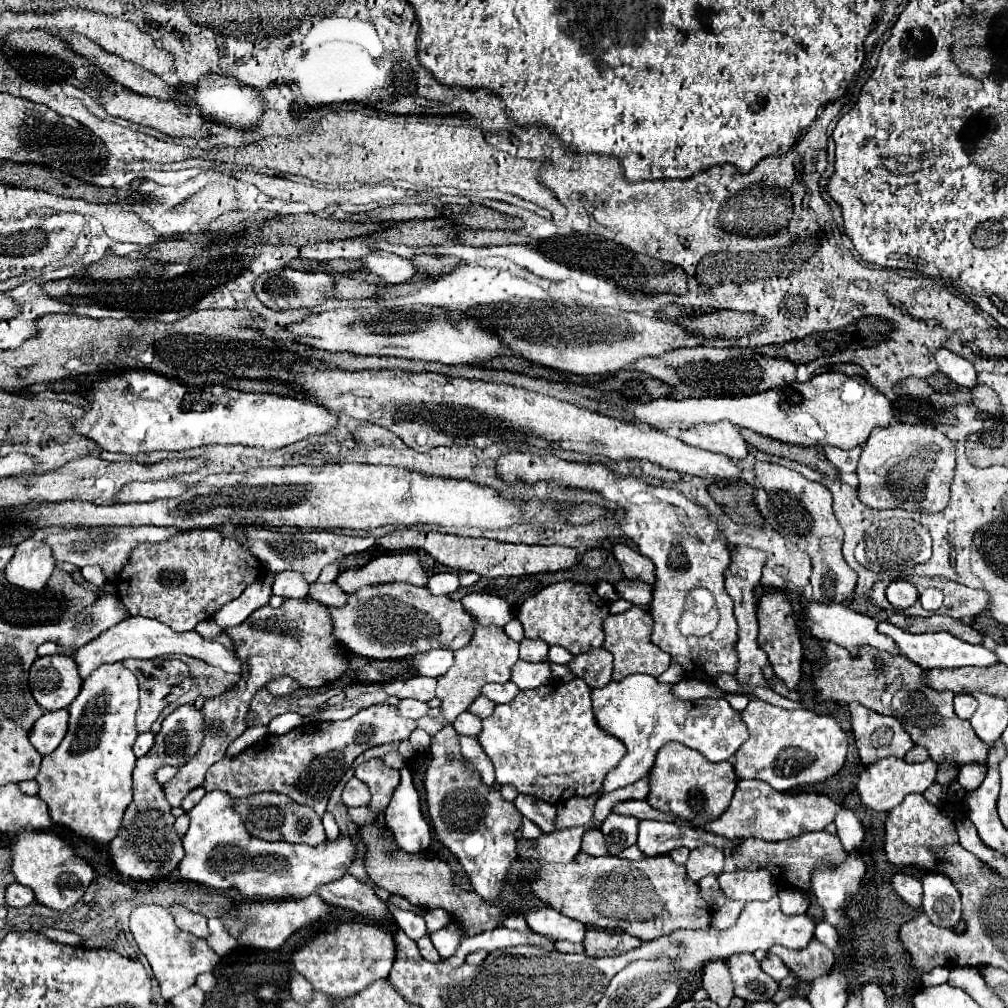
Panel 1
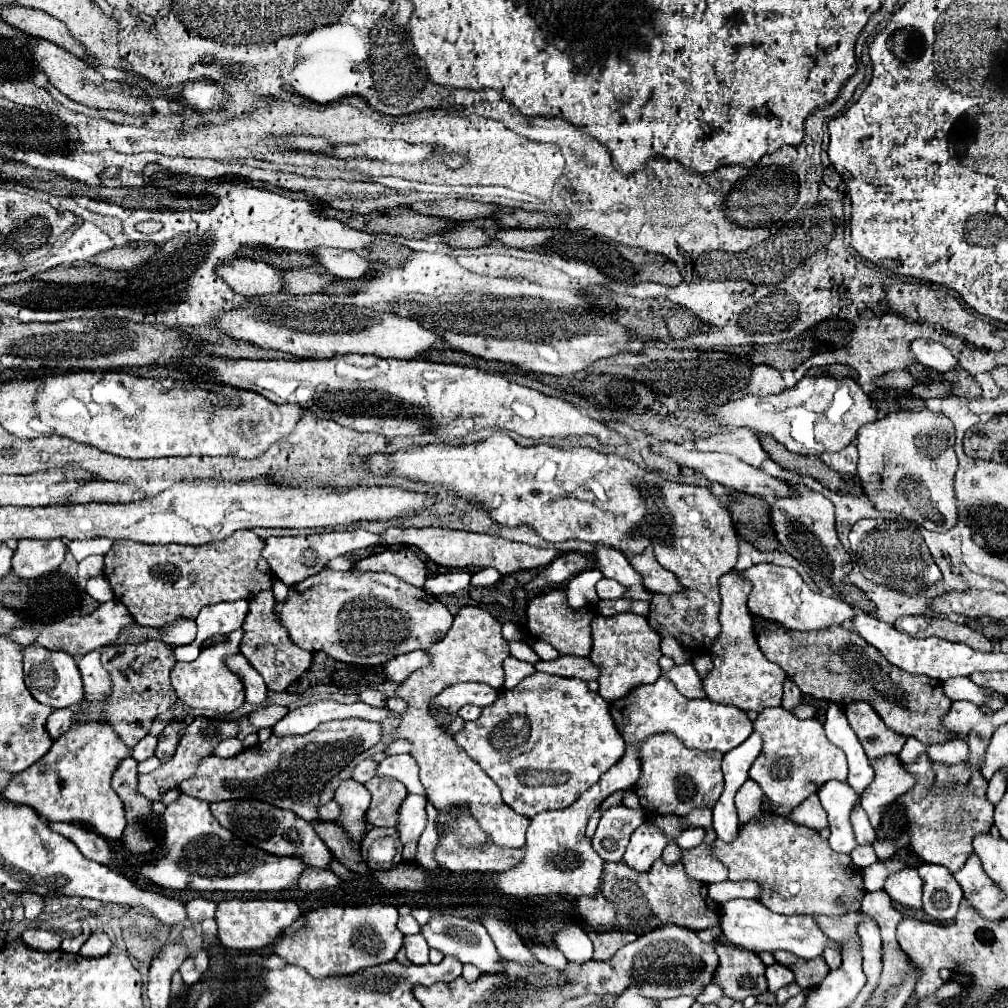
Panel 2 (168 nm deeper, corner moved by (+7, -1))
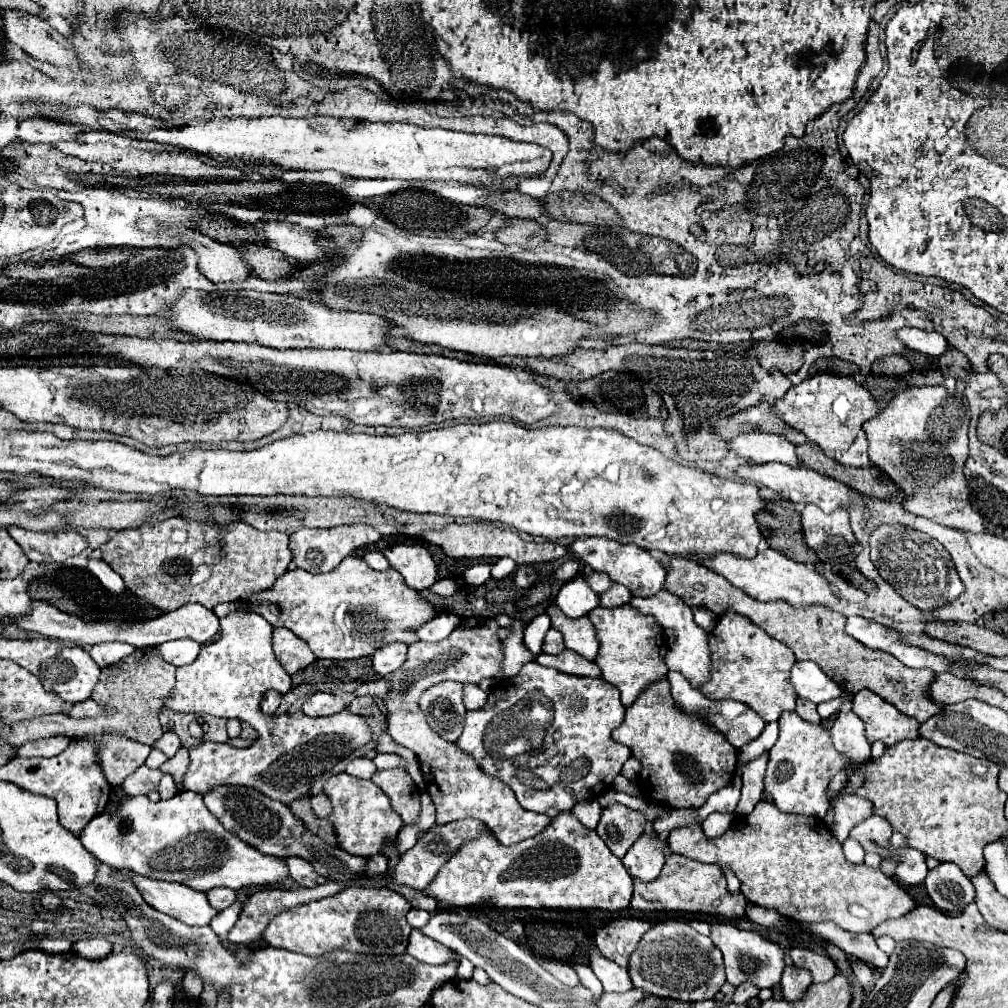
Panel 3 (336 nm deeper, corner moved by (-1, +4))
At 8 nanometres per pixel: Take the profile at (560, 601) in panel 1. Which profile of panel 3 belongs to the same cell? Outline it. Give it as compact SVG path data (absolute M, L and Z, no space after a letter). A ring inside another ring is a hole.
M552 610L552 626L564 634L564 642L568 650L578 652L586 660L594 660L598 654L598 640L592 622L588 616L570 620L560 614L560 610Z

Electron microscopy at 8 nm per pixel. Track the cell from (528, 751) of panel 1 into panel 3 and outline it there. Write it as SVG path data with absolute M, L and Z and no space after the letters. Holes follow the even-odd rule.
M528 662L514 678L492 684L484 708L466 712L464 732L456 740L456 746L472 756L484 774L508 784L522 808L556 818L558 814L572 810L580 800L596 798L612 786L624 762L630 758L628 746L610 738L612 730L618 728L622 720L624 706L620 702L620 692L604 678L564 676L538 662Z

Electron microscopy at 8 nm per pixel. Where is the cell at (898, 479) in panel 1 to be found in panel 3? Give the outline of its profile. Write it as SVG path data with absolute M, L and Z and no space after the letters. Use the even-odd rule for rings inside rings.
M910 386L902 392L898 392L884 410L880 410L872 420L864 422L864 432L868 436L870 448L870 460L880 466L906 494L906 500L902 506L916 514L924 516L928 520L934 520L948 528L958 528L964 532L986 532L984 520L978 512L972 510L968 502L968 488L966 478L962 474L964 462L968 458L968 422L970 422L970 408L964 394L954 392L950 394L944 386Z

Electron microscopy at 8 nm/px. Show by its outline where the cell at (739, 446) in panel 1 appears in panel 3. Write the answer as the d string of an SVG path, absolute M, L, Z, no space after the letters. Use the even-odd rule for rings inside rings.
M742 434L730 442L730 450L738 452L742 458L754 464L766 462L782 462L788 466L798 466L800 460L796 456L796 446L778 434Z

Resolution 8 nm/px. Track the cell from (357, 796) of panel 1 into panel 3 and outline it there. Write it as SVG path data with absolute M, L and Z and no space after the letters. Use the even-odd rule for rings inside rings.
M342 772L326 780L324 794L332 802L332 812L326 820L336 832L338 846L354 856L370 858L374 854L380 854L384 846L396 838L404 824L402 818L390 806L390 798L372 780L360 780Z

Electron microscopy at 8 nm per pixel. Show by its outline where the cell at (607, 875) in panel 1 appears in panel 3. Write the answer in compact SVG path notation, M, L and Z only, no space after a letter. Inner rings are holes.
M670 854L662 868L662 874L656 882L636 882L634 880L634 896L630 902L632 910L654 912L654 910L674 910L674 912L702 912L724 918L742 918L748 906L748 898L744 894L732 894L726 888L726 878L716 864L702 864L696 860L688 860L678 854Z

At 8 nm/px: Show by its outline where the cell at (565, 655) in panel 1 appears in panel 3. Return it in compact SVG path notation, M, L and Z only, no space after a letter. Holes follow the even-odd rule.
M554 628L548 630L546 638L544 638L544 644L542 644L542 650L546 654L560 654L564 650L564 640L562 640L562 634Z

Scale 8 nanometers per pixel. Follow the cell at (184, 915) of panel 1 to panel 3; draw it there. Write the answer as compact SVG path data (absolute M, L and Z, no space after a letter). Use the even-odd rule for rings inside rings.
M214 888L214 890L206 892L206 896L212 902L212 906L216 906L216 910L224 910L236 900L236 890L232 890L232 888Z

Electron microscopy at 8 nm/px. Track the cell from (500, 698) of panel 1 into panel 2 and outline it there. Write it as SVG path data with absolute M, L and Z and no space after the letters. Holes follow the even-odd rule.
M456 683L448 689L444 689L436 699L430 703L430 713L444 725L458 715L458 709L462 705L478 705L488 707L492 705L500 695L500 689L488 687L486 683Z

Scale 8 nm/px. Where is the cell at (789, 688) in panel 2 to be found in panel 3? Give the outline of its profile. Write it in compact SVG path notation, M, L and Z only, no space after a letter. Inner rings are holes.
M802 698L796 700L796 714L798 714L802 720L812 722L812 724L820 724L820 722L822 722L820 714L816 712L816 704L812 704L812 702L808 702L808 700L802 700Z

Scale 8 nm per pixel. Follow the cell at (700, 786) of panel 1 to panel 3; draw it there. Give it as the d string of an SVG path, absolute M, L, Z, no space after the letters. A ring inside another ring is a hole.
M662 676L652 686L648 686L632 706L626 708L626 716L620 728L612 732L612 738L630 748L632 756L640 760L642 770L638 774L638 788L642 796L650 802L658 802L670 808L700 808L710 794L724 788L736 772L736 754L738 750L712 728L700 714L686 714L674 700L668 688L668 678Z

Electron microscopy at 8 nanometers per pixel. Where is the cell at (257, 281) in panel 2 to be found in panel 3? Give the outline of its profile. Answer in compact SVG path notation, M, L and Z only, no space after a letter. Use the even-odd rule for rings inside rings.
M186 230L180 238L182 246L188 246L198 256L198 270L212 282L232 282L246 278L248 270L240 258L236 258L236 248L230 244L216 242L200 232Z

